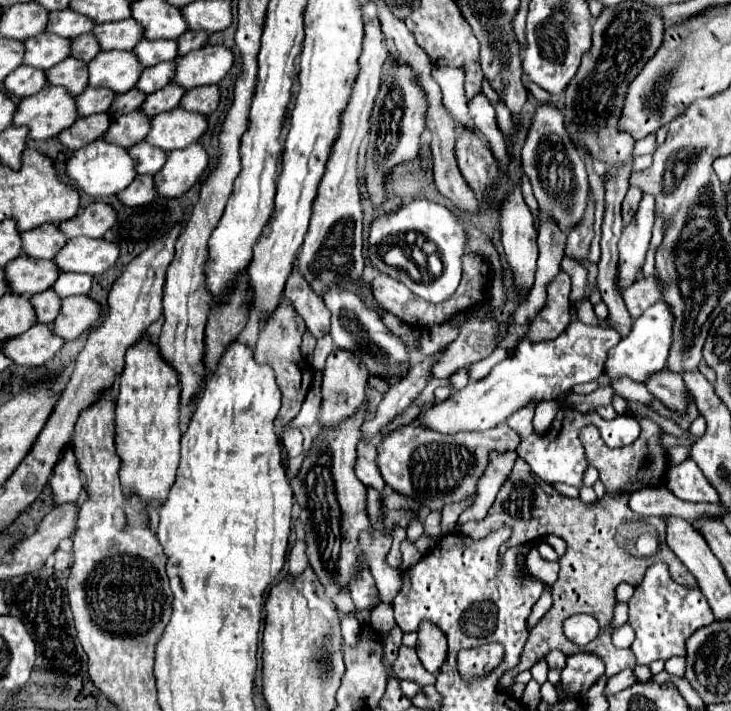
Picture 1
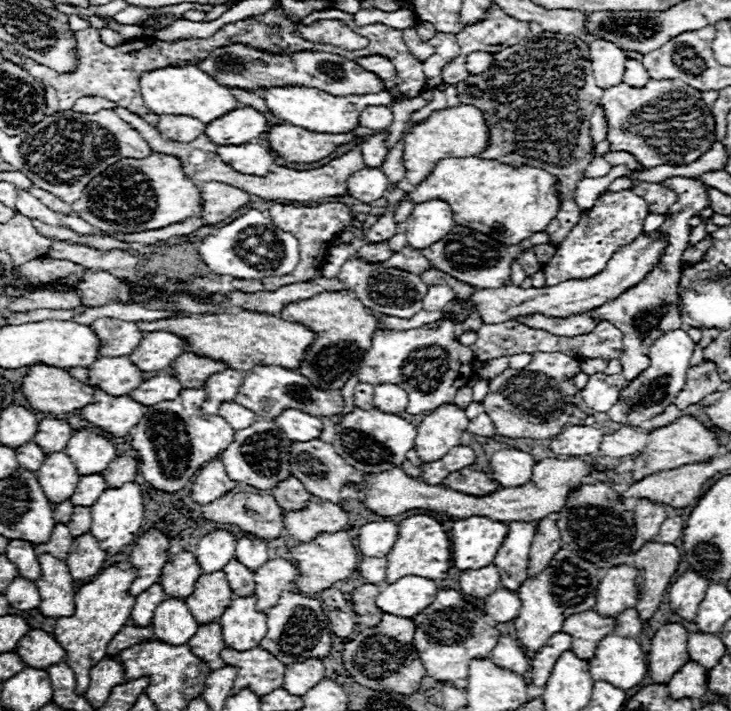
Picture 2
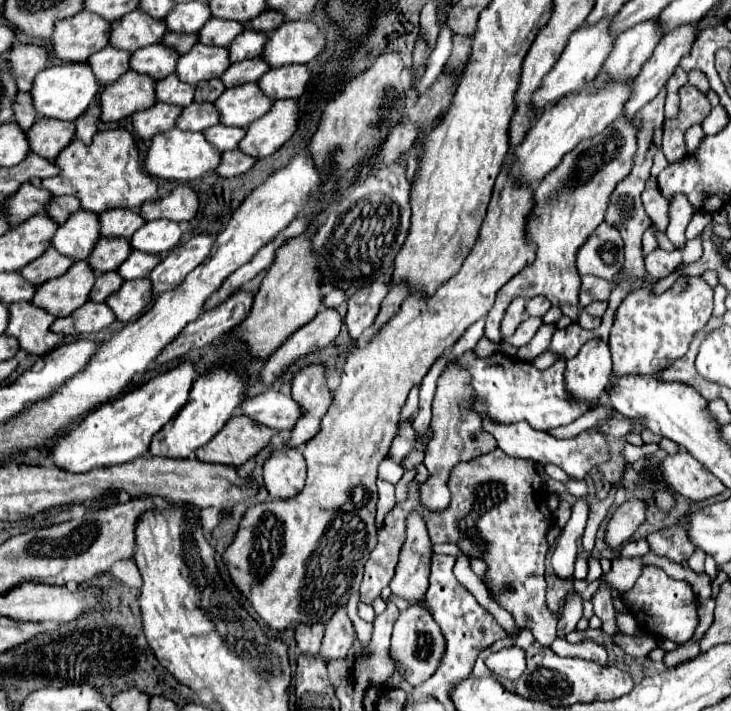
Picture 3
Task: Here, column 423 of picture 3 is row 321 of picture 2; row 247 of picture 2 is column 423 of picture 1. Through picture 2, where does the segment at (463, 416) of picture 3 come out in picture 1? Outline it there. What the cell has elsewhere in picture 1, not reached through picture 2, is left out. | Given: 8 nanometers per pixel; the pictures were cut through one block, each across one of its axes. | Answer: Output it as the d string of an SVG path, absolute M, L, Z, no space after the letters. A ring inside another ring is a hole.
M424 622L424 626L418 632L416 650L418 650L418 658L420 658L422 666L428 672L438 674L448 656L448 644L446 644L444 632L436 630L436 626L428 626L428 622Z

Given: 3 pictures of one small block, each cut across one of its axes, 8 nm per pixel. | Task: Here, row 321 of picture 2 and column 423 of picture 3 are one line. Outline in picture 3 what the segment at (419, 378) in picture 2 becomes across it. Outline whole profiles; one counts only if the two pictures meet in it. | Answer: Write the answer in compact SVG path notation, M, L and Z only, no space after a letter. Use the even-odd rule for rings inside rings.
M402 422L402 428L400 428L398 436L394 438L392 448L390 448L390 452L388 452L388 454L394 458L394 462L396 462L396 464L400 464L400 460L402 460L408 452L412 452L414 448L424 450L424 446L426 446L428 438L430 438L430 432L428 432L422 440L416 440L416 438L414 438L414 430L412 430L412 426L410 426L408 422Z

